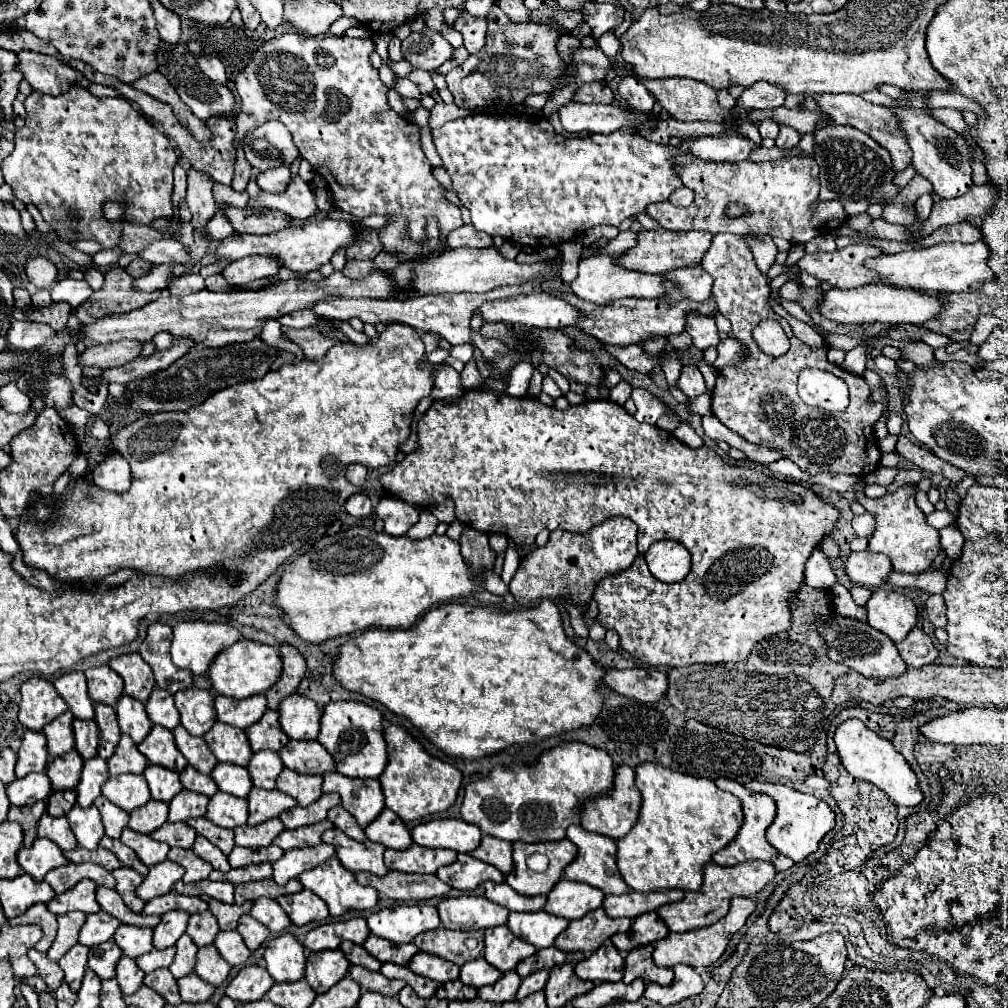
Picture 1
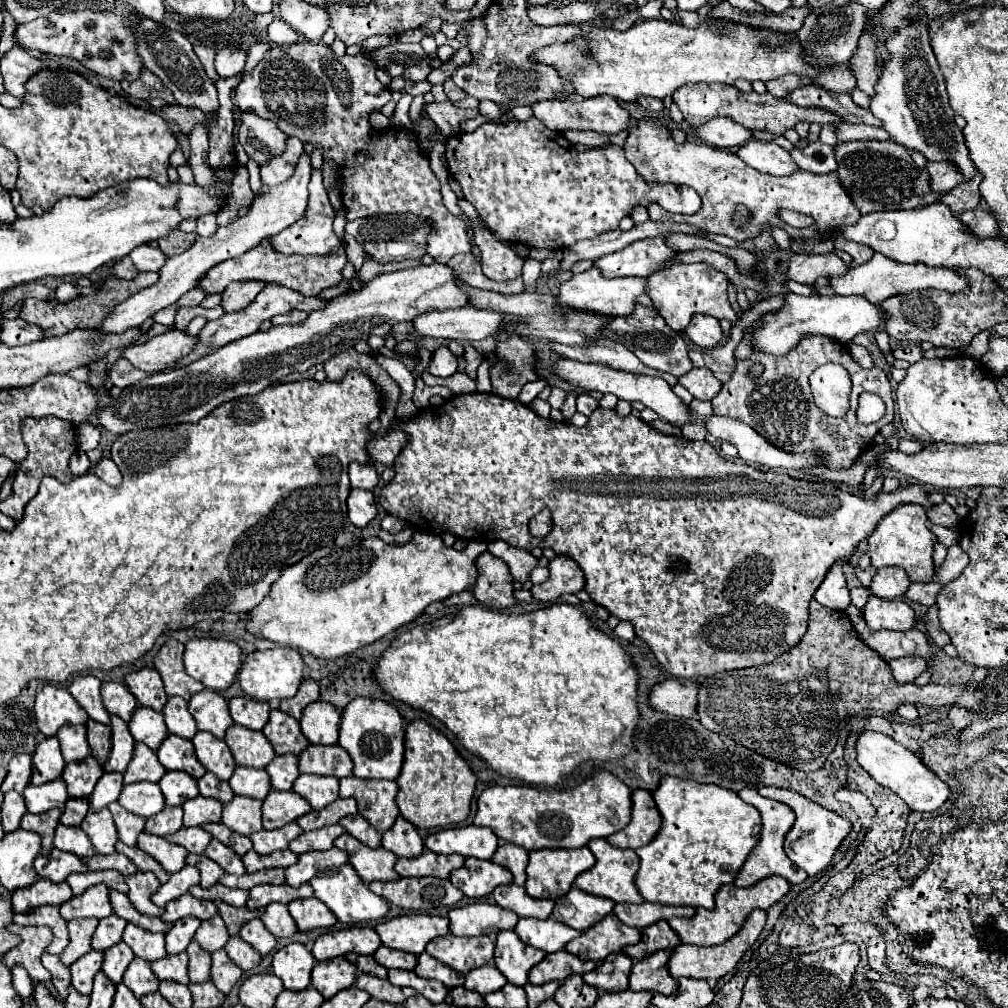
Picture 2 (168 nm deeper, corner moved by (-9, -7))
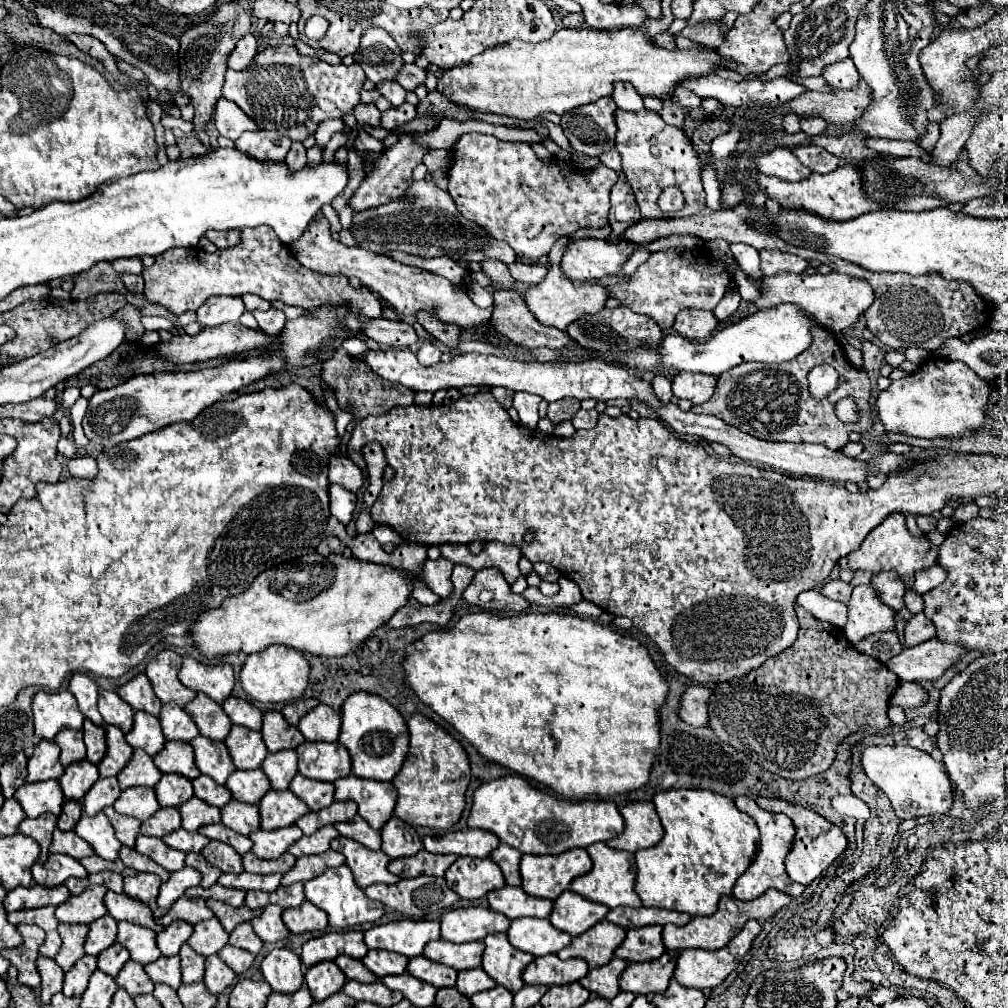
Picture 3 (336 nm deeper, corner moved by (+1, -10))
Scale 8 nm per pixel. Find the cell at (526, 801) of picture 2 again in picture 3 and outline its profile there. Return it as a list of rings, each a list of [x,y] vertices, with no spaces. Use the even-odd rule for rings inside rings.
[[[518,774],[502,776],[488,784],[482,784],[474,792],[472,798],[474,798],[474,802],[472,802],[468,826],[494,832],[500,838],[500,842],[510,844],[512,848],[520,850],[522,854],[562,854],[564,850],[570,850],[570,848],[588,848],[594,842],[608,842],[616,834],[622,834],[622,830],[624,830],[624,818],[620,816],[614,802],[606,802],[606,800],[572,802],[566,798],[558,798],[544,790],[534,788],[526,778],[522,778]]]

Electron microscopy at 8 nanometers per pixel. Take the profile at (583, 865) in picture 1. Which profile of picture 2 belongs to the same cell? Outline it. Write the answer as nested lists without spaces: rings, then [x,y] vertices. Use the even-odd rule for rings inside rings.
[[[594,839],[588,843],[588,849],[594,853],[596,863],[592,869],[588,869],[586,873],[580,873],[574,881],[574,885],[590,895],[598,895],[598,897],[606,897],[612,899],[614,903],[642,903],[644,897],[638,893],[636,885],[634,885],[634,875],[638,871],[638,855],[632,849],[618,849],[612,847],[606,839]]]

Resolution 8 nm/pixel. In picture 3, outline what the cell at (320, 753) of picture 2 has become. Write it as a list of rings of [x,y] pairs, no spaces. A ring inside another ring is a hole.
[[[304,742],[298,752],[298,772],[306,778],[334,782],[350,776],[352,760],[340,742]]]

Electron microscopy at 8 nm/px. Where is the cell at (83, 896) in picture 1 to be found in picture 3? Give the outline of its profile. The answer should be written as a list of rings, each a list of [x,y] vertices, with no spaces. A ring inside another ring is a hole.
[[[90,886],[78,896],[70,896],[64,904],[56,908],[58,922],[72,922],[72,924],[92,924],[94,920],[106,914],[104,894],[108,888],[104,886]]]

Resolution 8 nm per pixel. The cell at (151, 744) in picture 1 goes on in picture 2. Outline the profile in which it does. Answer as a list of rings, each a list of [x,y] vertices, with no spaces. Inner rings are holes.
[[[168,735],[164,739],[164,743],[158,749],[158,759],[168,771],[172,769],[186,771],[188,775],[194,775],[196,779],[200,779],[206,773],[206,769],[200,765],[200,761],[194,755],[192,741],[176,735]]]

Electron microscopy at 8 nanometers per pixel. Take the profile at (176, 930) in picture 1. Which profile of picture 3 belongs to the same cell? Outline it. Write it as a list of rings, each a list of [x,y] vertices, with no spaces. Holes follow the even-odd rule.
[[[172,922],[170,926],[166,926],[158,934],[158,948],[160,948],[162,956],[178,954],[180,946],[190,938],[192,930],[194,930],[194,926],[190,926],[188,922]]]

